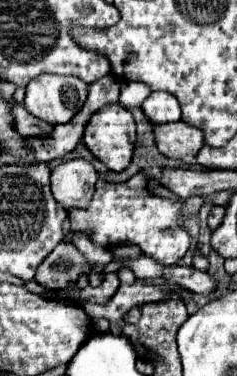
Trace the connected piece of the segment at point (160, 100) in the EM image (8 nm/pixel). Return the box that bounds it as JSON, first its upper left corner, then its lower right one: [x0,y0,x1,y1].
[141,91,181,125]

